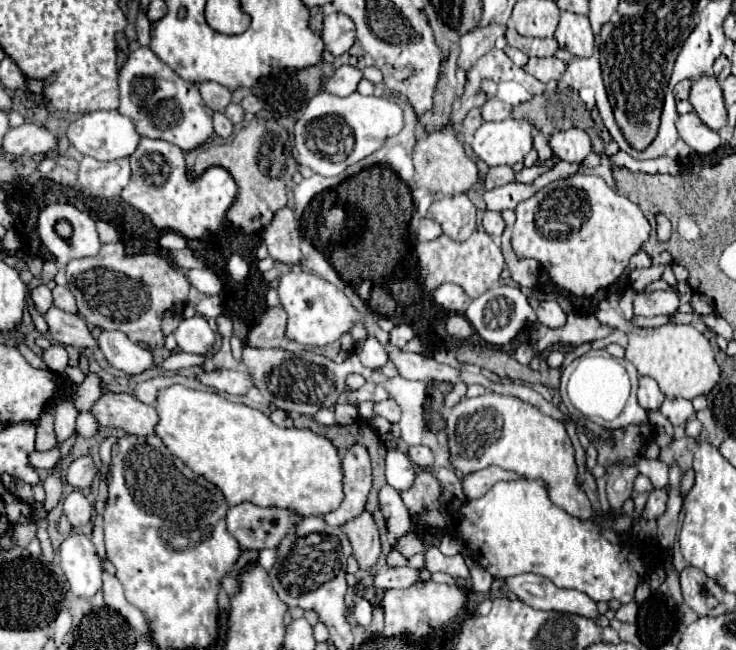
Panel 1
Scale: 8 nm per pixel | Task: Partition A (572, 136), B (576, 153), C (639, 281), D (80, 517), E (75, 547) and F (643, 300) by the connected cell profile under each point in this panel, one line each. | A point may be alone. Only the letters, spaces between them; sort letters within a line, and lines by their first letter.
A B
C
D
E
F

